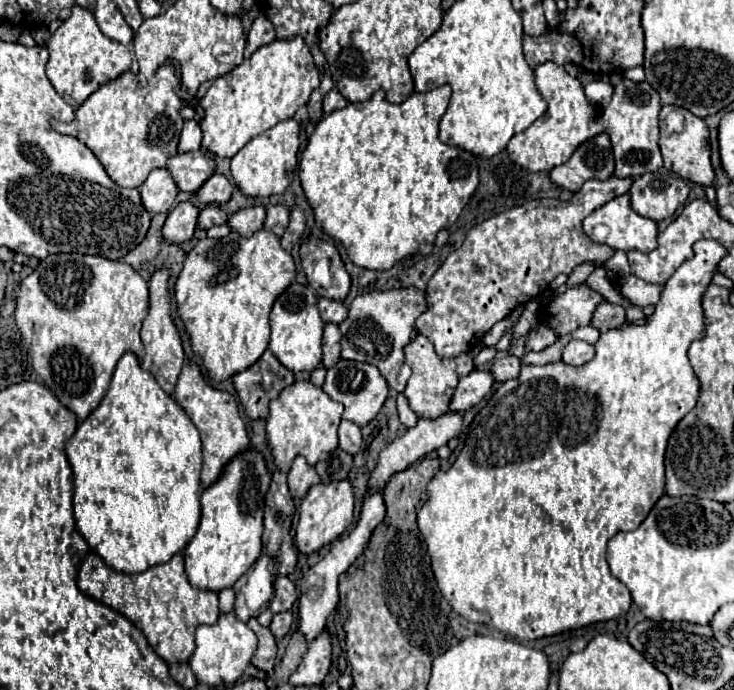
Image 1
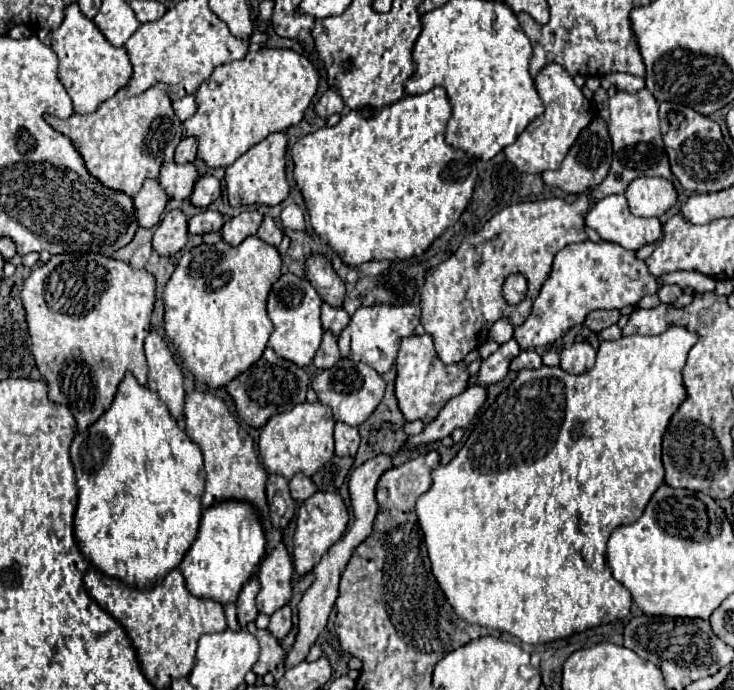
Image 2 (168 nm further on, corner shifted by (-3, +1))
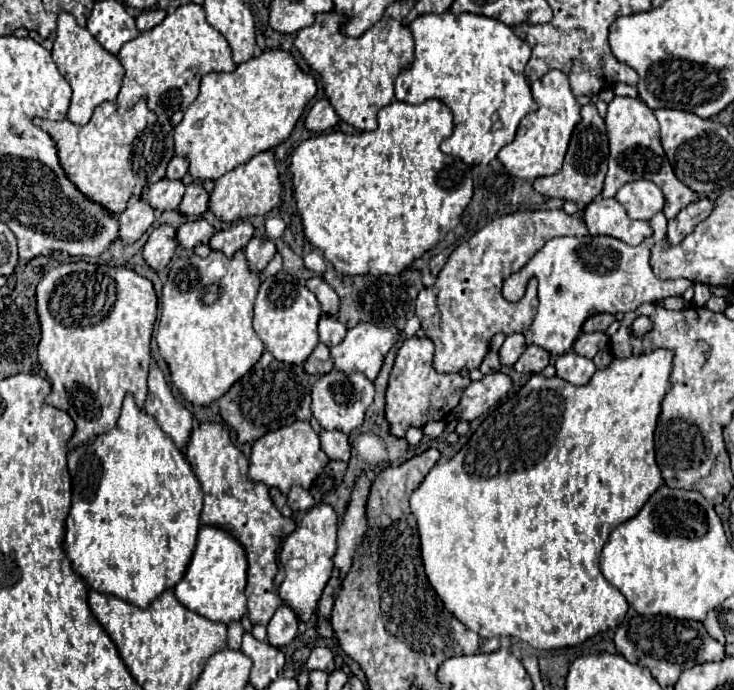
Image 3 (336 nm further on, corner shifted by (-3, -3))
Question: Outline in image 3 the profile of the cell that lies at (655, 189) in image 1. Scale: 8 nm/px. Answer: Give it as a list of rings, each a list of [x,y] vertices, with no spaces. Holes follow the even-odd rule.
[[[634,180],[624,184],[614,196],[628,212],[632,220],[650,220],[664,208],[662,190],[650,180]]]

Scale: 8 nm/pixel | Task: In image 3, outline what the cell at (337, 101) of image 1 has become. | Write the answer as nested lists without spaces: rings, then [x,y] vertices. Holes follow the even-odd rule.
[[[326,98],[318,100],[318,102],[310,108],[310,112],[308,112],[308,116],[306,116],[306,128],[312,130],[312,132],[330,130],[330,128],[334,128],[338,122],[340,122],[340,116],[334,112],[330,100],[326,100]]]

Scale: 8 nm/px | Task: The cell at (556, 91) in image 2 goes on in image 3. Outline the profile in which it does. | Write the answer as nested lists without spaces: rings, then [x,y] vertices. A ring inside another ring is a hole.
[[[550,70],[548,74],[544,74],[540,80],[532,84],[532,96],[538,104],[538,110],[524,116],[514,142],[510,142],[498,152],[498,158],[504,164],[504,168],[512,176],[524,180],[552,176],[562,168],[572,130],[580,122],[580,104],[576,102],[568,84],[568,76],[564,72]]]

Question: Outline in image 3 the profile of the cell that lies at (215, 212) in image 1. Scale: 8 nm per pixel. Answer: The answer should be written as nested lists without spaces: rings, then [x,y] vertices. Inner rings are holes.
[[[204,218],[192,220],[192,222],[184,222],[178,232],[176,232],[176,240],[178,244],[182,244],[184,248],[194,248],[198,244],[208,244],[210,238],[214,236],[214,226],[210,222],[206,222]]]

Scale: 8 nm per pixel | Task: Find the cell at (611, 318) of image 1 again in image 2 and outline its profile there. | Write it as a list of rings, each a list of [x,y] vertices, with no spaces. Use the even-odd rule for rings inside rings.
[[[594,310],[586,316],[586,326],[592,330],[592,332],[600,332],[602,328],[606,326],[612,326],[616,324],[620,318],[620,310]]]

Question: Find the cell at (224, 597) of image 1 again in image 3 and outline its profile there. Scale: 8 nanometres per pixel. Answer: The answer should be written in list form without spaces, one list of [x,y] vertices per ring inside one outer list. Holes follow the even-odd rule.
[[[230,622],[228,624],[228,648],[238,650],[242,644],[242,636],[244,636],[244,628],[238,622]]]

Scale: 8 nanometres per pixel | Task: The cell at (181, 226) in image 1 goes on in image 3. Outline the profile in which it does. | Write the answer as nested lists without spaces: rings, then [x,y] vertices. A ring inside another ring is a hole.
[[[160,224],[156,230],[152,230],[142,254],[146,254],[148,266],[152,266],[154,270],[164,270],[174,256],[176,246],[176,228],[170,224]]]

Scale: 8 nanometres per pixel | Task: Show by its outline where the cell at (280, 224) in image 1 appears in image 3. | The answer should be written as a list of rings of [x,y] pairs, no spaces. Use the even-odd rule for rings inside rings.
[[[254,236],[248,246],[246,246],[246,258],[248,258],[248,266],[256,272],[262,272],[268,262],[272,260],[272,256],[276,254],[276,246],[270,238],[260,238]]]

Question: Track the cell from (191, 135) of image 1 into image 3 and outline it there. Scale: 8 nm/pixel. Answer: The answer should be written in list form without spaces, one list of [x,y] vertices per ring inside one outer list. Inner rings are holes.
[[[174,156],[174,158],[170,160],[170,164],[168,164],[166,178],[180,180],[186,172],[188,172],[188,158],[186,158],[186,156]]]

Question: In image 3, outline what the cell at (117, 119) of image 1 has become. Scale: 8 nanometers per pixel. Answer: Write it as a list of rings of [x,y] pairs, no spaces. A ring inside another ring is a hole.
[[[140,98],[124,114],[118,112],[114,102],[104,102],[94,110],[94,116],[86,126],[78,126],[70,120],[34,120],[44,132],[52,136],[58,146],[60,164],[68,172],[68,178],[98,204],[104,204],[110,212],[124,212],[132,194],[140,194],[146,182],[156,182],[166,176],[166,166],[174,156],[174,126],[166,114],[156,114],[148,108],[146,98]]]

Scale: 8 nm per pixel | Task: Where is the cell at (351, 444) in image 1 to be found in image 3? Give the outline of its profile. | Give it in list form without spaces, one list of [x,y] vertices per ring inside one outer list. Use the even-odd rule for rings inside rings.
[[[322,430],[320,442],[322,442],[322,450],[326,452],[326,456],[330,460],[344,460],[344,462],[350,460],[348,434],[344,434],[340,430]]]

